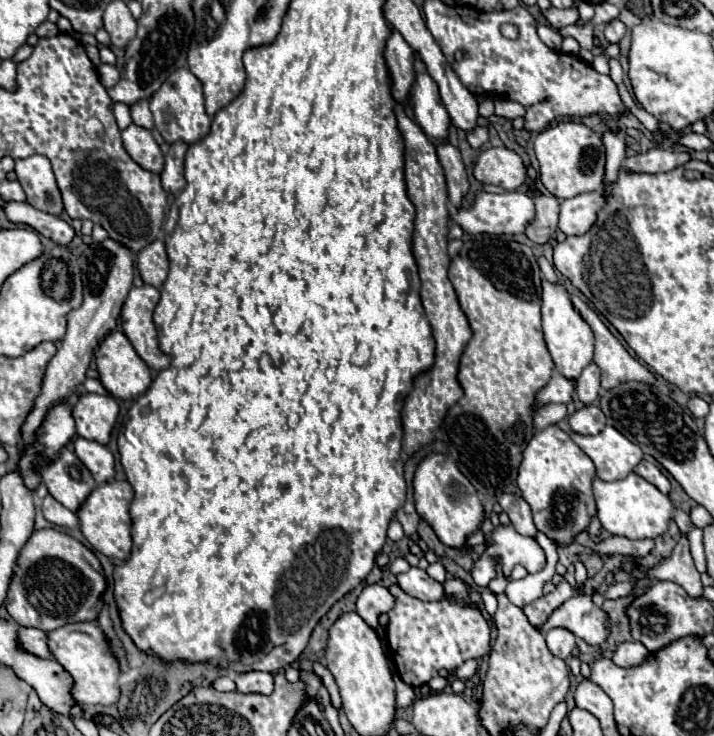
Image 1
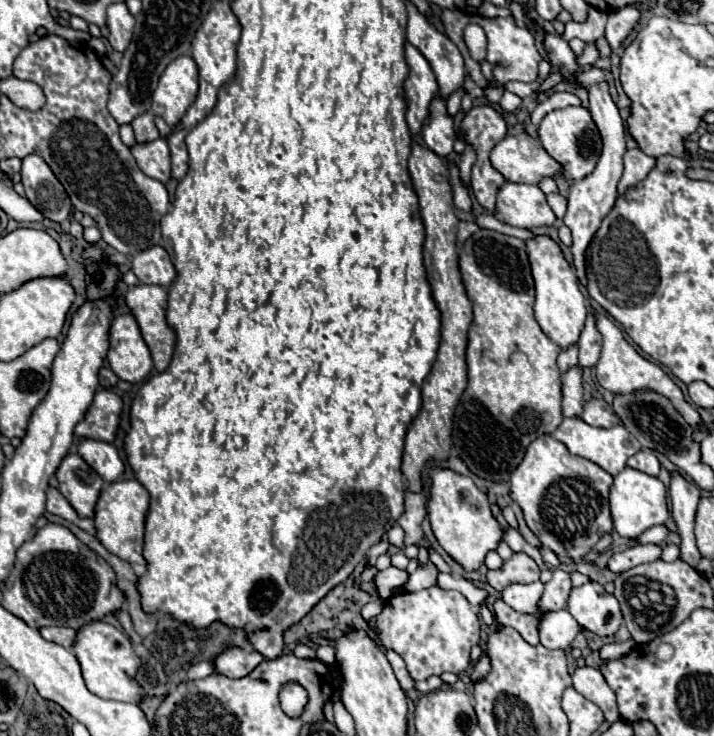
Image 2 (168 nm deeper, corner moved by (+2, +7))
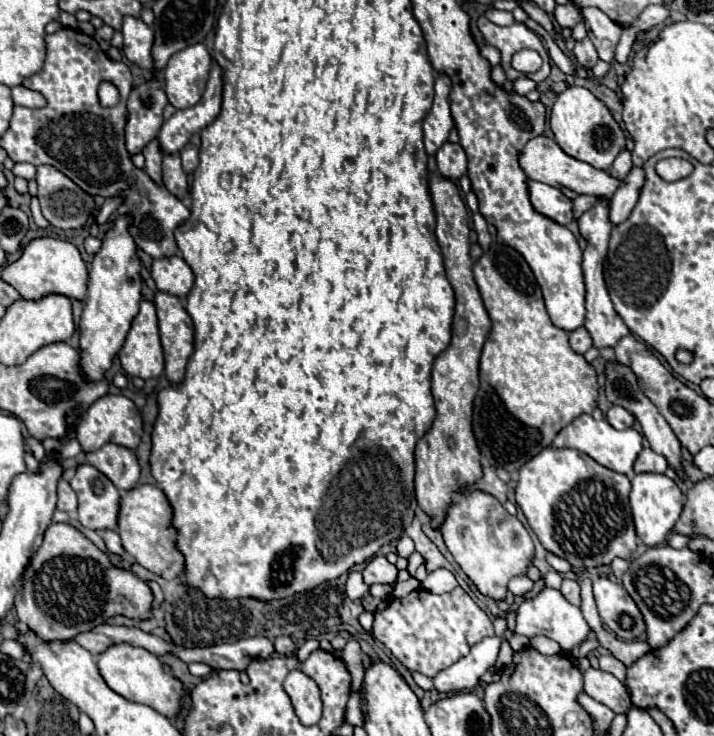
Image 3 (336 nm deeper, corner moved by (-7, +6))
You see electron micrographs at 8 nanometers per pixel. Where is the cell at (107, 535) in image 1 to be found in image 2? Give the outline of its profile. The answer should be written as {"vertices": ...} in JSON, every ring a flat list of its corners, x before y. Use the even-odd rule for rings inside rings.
{"vertices":[[117,480,109,484,95,508,95,526,99,542,121,560,131,564,147,564,143,558,143,530,145,530,145,516,149,510,149,492,137,480]]}

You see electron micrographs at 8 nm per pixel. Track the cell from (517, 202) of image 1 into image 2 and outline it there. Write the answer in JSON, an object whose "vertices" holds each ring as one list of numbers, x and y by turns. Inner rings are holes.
{"vertices":[[505,182,499,190,495,216,511,226,527,230,551,226,557,220,539,186,515,182]]}

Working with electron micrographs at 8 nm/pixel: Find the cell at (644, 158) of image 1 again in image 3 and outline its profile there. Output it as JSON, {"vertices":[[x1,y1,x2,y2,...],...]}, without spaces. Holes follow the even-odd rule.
{"vertices":[[632,167,632,171,628,173,628,177,624,179,622,189,618,189,612,195,612,199,610,199,610,221,614,225,626,221,626,217,634,209,634,205,636,205,636,201,640,197,644,179,646,179,644,169,642,167]]}

